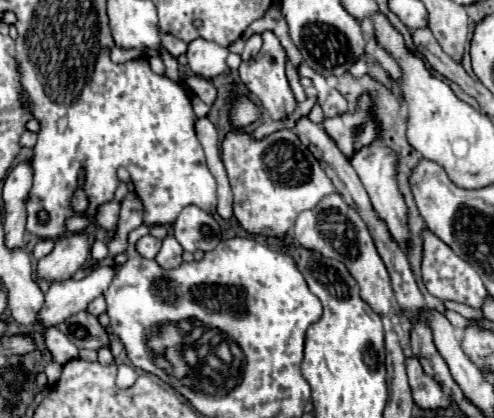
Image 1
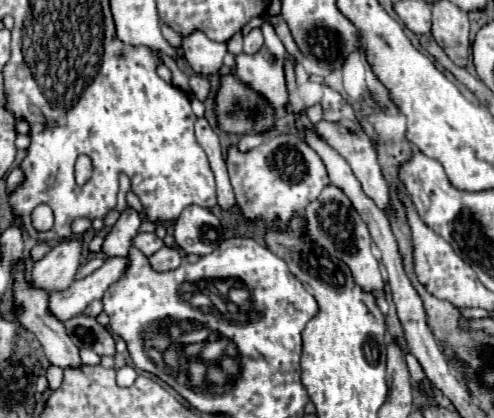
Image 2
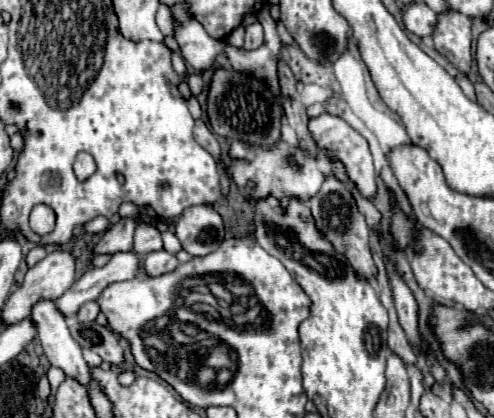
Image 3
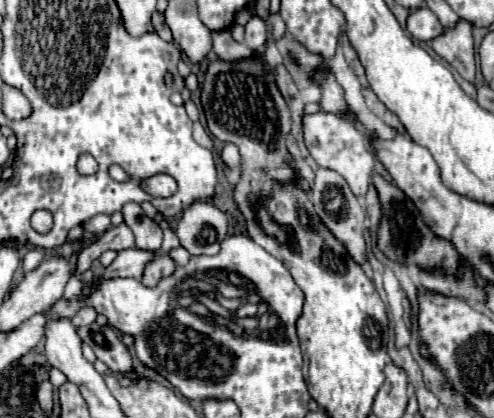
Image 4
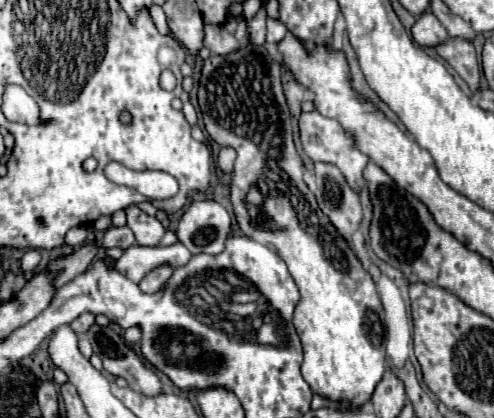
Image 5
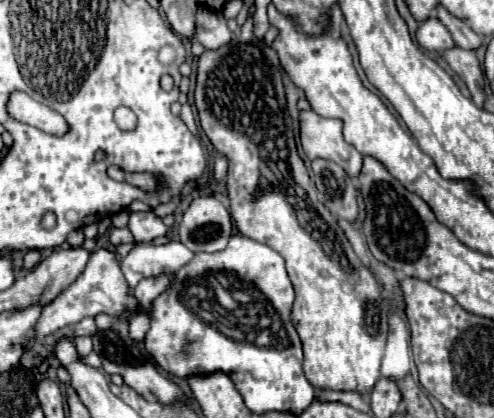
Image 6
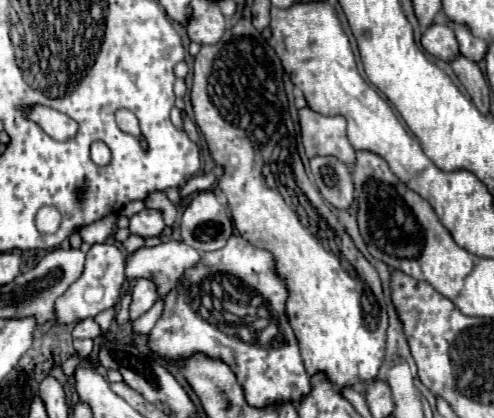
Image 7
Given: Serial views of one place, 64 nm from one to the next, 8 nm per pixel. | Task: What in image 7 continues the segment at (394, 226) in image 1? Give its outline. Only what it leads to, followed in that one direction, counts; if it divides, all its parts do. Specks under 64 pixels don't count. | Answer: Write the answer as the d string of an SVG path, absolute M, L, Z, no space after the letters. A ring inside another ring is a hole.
M310 108L300 112L300 130L306 156L336 156L352 166L356 150L346 138L346 120L342 116L324 116Z

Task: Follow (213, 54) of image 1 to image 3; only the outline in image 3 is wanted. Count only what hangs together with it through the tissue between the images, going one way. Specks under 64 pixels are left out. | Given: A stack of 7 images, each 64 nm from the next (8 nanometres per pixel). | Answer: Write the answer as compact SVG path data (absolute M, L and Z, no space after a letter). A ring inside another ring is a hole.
M174 4L170 12L172 12L172 22L174 22L174 38L180 46L184 60L200 72L210 68L216 56L222 54L220 42L214 40L204 30L204 26L190 14L188 4Z

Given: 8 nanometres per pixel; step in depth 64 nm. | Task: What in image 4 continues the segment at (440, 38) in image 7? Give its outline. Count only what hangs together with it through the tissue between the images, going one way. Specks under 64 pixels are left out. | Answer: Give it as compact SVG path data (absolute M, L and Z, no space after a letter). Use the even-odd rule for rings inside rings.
M418 8L408 18L408 32L420 42L428 42L444 34L444 26L440 24L440 20L436 20L436 14L432 10Z

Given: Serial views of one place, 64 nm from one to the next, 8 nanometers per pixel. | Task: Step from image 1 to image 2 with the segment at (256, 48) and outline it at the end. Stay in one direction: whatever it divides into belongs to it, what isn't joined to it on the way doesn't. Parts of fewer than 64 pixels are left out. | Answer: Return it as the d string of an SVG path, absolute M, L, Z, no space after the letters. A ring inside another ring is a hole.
M252 28L246 36L244 36L244 52L252 54L258 52L262 48L264 40L262 40L262 30L260 28Z

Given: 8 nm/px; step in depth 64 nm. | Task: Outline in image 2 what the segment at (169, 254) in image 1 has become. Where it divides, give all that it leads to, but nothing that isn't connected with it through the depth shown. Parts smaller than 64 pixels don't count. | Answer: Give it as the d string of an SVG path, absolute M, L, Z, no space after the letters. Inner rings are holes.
M164 246L164 248L160 248L158 252L154 252L154 254L148 258L148 262L150 262L152 270L156 270L156 272L168 272L168 270L174 270L174 268L180 266L182 256L180 256L180 252Z

